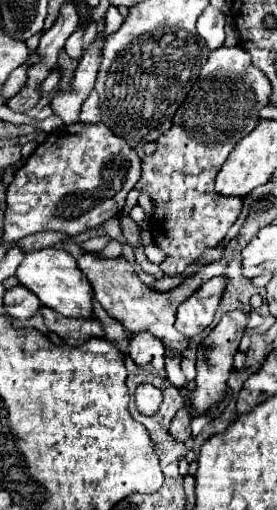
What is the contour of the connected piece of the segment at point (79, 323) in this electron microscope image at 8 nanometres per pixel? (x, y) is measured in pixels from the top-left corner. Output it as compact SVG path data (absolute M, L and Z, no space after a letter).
M48 307L40 309L44 323L50 331L54 331L58 337L62 339L76 339L78 343L90 339L90 337L104 337L104 329L100 325L100 321L96 317L90 317L90 321L82 321L82 319L68 319L62 317L60 313L54 313Z

